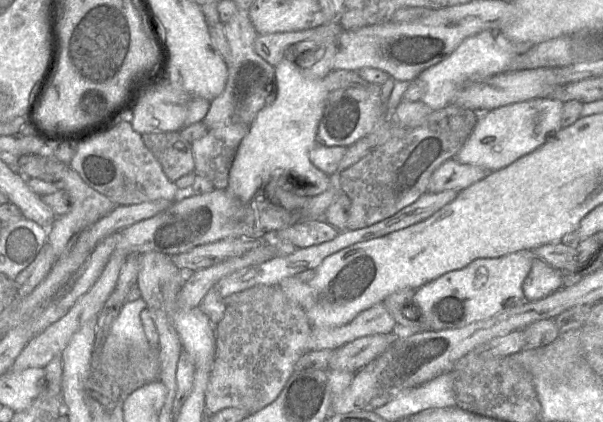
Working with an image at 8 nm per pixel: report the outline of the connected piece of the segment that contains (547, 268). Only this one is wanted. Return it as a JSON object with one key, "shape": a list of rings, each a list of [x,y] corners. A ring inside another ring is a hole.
{"shape":[[[534,257],[531,269],[523,281],[525,298],[532,302],[543,299],[563,287],[564,276],[561,271]]]}

